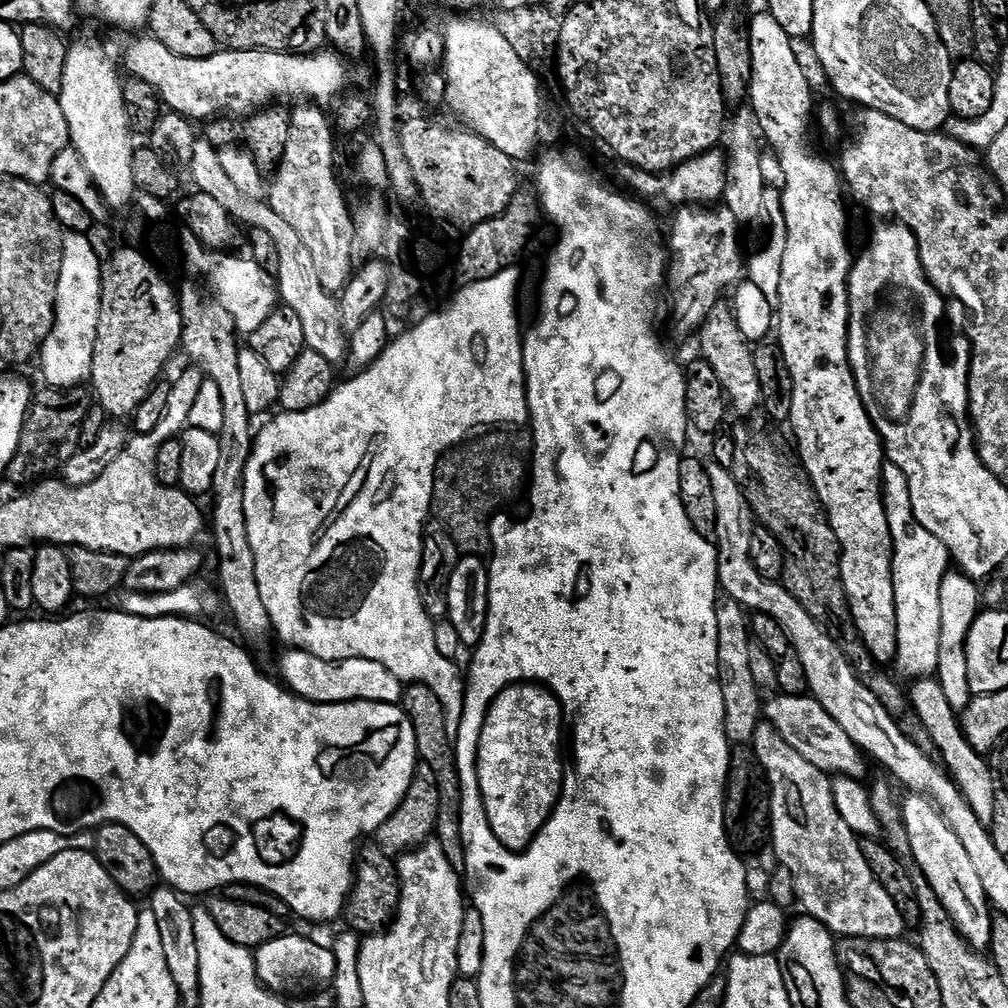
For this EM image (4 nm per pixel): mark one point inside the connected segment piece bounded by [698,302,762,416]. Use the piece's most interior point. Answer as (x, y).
(723, 344)

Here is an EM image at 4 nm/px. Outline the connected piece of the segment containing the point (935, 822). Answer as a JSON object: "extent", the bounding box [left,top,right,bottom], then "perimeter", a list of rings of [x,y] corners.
{"extent":[902,794,994,950],"perimeter":[[[908,794],[905,797],[902,800],[904,825],[912,851],[911,859],[916,860],[920,867],[919,875],[925,876],[934,894],[938,894],[942,906],[950,914],[964,941],[971,948],[987,950],[990,946],[994,909],[986,890],[982,890],[982,881],[978,879],[978,873],[974,871],[974,865],[970,863],[970,857],[966,855],[958,834],[954,834],[944,815],[927,796]]]}

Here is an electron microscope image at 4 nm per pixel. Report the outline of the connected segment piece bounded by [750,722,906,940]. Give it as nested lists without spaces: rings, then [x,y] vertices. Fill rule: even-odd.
[[[761,722],[758,730],[752,739],[751,748],[756,752],[758,762],[764,768],[764,775],[768,777],[768,787],[772,789],[772,826],[770,829],[770,845],[776,851],[779,867],[790,870],[790,874],[794,874],[794,886],[796,887],[796,899],[799,907],[804,907],[803,911],[807,915],[812,916],[818,922],[825,925],[826,928],[837,937],[860,936],[864,940],[898,940],[905,935],[906,925],[902,914],[898,910],[898,906],[894,902],[894,898],[890,898],[890,894],[886,894],[886,890],[882,890],[882,882],[878,882],[878,878],[874,878],[874,870],[870,870],[870,866],[866,866],[866,858],[860,849],[861,841],[855,832],[850,830],[850,826],[846,826],[846,822],[842,822],[842,814],[838,814],[838,806],[834,806],[834,794],[832,793],[832,780],[829,773],[818,770],[818,766],[814,766],[810,762],[806,762],[806,758],[802,758],[802,754],[798,754],[798,750],[794,750],[794,746],[790,746],[790,742],[786,742],[786,738],[782,738],[782,734],[778,734],[778,730],[774,725],[767,722]]]

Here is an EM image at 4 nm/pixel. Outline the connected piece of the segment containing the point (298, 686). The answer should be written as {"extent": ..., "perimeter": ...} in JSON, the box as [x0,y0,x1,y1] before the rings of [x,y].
{"extent":[280,651,405,705],"perimeter":[[[285,651],[280,660],[283,683],[295,695],[312,704],[353,704],[355,700],[375,704],[399,705],[404,699],[405,681],[394,678],[382,662],[370,662],[366,658],[349,660],[323,660],[309,652]]]}

